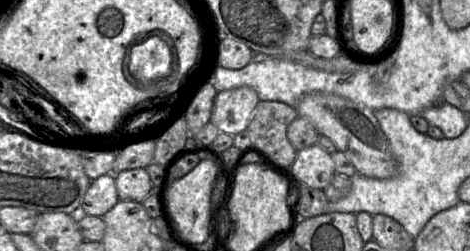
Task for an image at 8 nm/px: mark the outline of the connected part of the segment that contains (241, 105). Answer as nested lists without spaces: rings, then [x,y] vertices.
[[[248,86],[219,90],[214,99],[210,122],[220,132],[234,136],[247,129],[258,102],[256,91]]]

